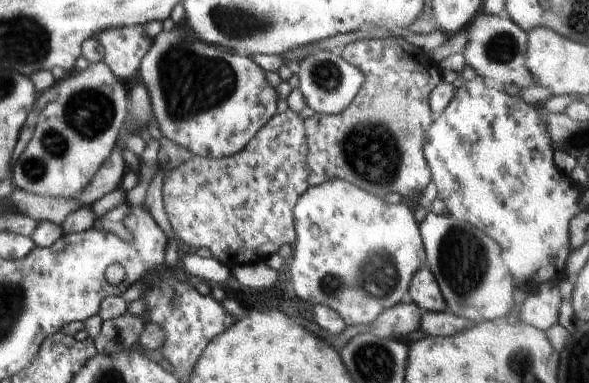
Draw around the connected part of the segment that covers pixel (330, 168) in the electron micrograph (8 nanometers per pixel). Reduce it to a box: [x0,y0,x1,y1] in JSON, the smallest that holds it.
[304,36,442,200]

